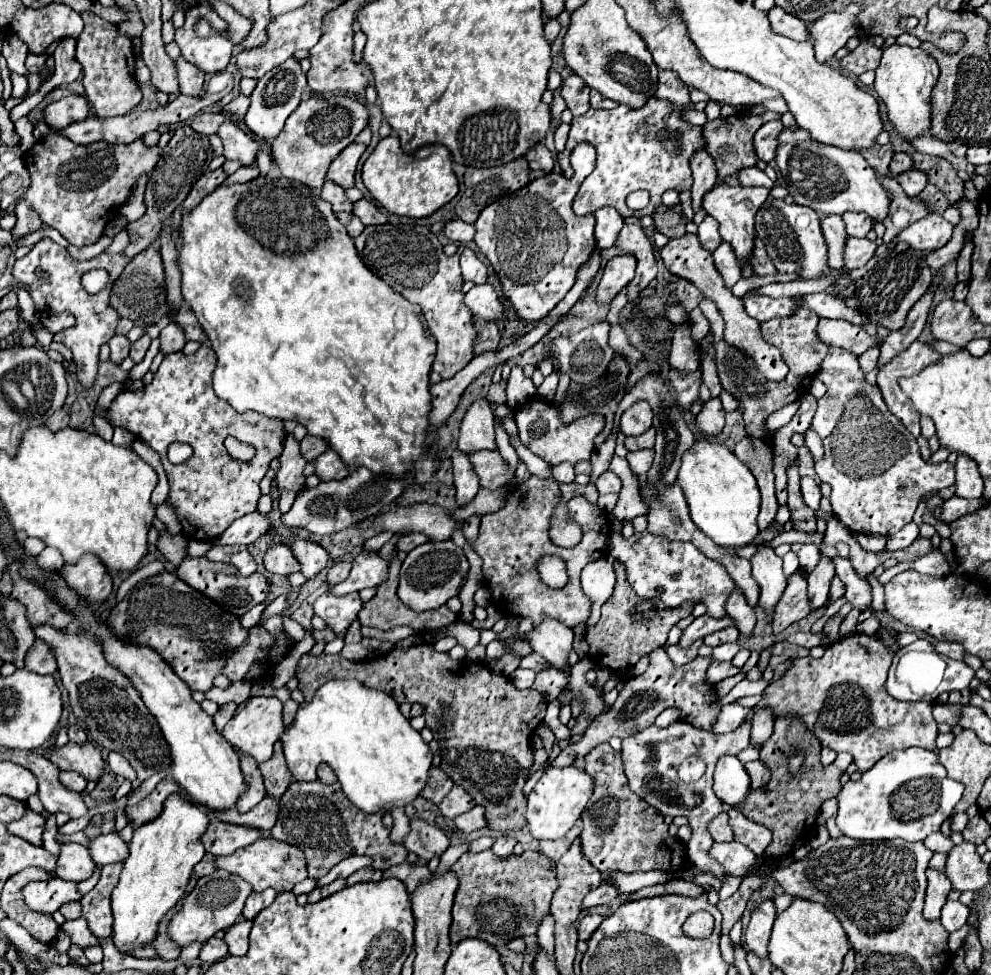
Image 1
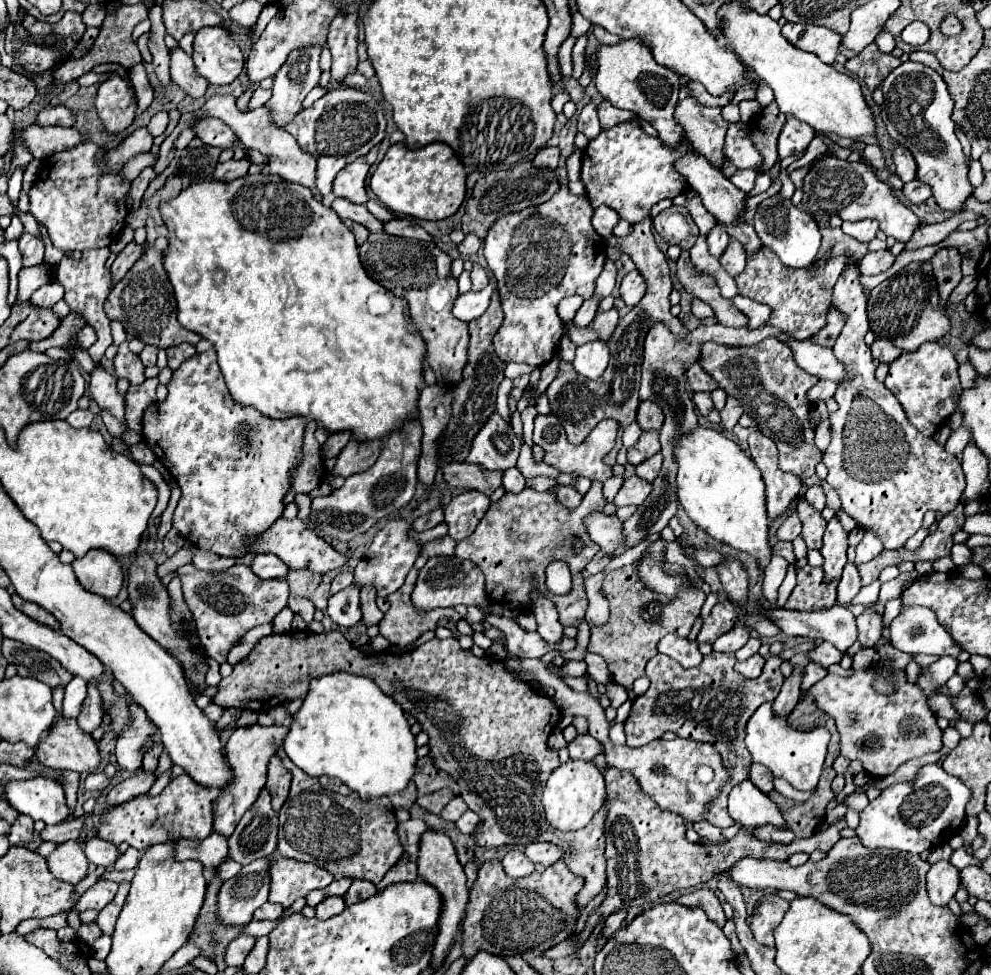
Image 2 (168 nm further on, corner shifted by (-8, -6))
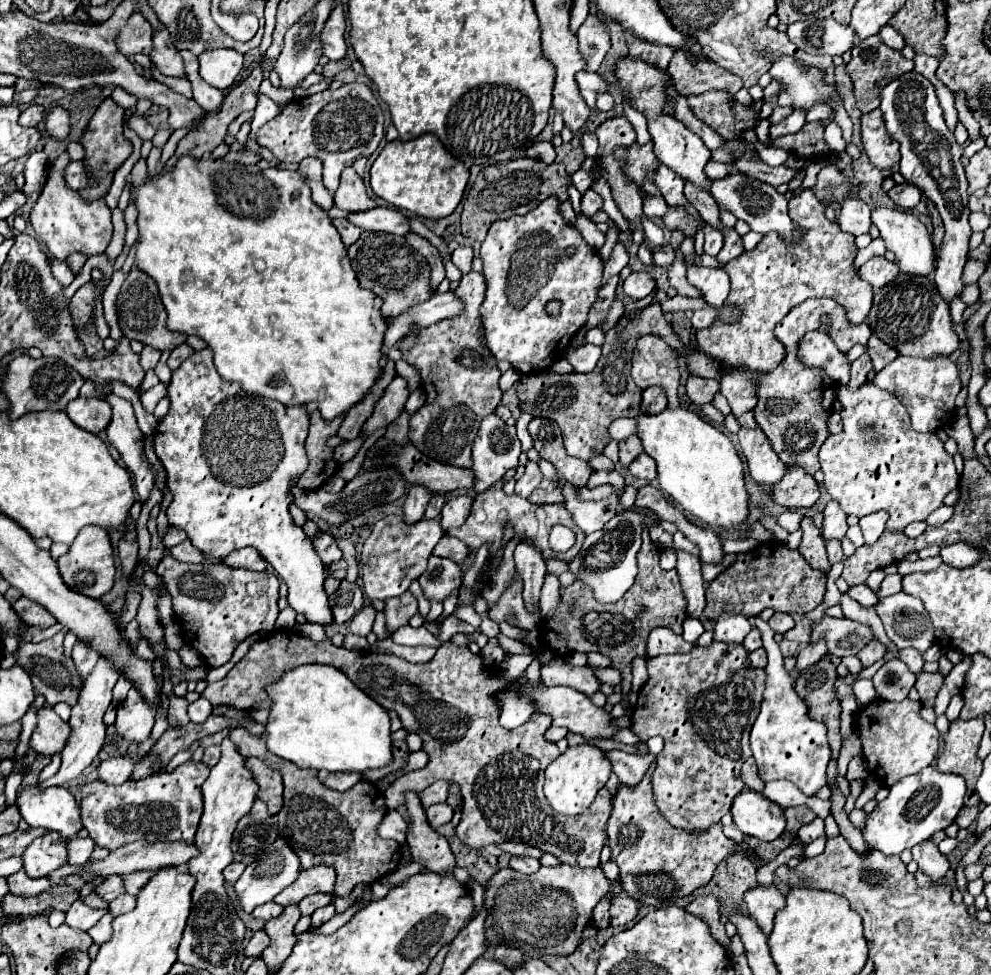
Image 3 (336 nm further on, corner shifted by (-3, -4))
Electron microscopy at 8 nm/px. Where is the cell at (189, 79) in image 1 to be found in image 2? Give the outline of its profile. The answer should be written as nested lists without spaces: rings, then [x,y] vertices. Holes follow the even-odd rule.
[[[181,48],[171,50],[171,80],[191,98],[203,98],[209,82],[199,76],[189,54]]]

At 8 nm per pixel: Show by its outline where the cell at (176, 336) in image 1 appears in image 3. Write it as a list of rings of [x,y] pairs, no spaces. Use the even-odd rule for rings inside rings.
[[[182,344],[182,346],[178,346],[172,354],[170,354],[170,360],[168,360],[168,366],[170,366],[170,370],[176,370],[188,356],[192,356],[194,354],[194,350],[188,346],[188,344]]]

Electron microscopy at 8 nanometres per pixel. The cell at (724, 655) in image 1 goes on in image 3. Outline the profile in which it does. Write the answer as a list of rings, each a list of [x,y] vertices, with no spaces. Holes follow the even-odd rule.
[[[752,628],[750,630],[750,634],[744,638],[744,648],[748,650],[748,652],[754,652],[754,650],[758,650],[760,646],[762,646],[762,640],[760,640],[760,634],[758,634],[758,630],[756,628]]]

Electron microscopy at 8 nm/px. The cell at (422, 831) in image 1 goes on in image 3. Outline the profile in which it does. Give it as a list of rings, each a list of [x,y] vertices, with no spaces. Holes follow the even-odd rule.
[[[388,810],[386,816],[382,818],[380,826],[378,826],[378,834],[382,838],[390,838],[390,840],[394,840],[402,846],[406,842],[406,828],[408,828],[408,824],[400,816],[400,812],[398,810]]]

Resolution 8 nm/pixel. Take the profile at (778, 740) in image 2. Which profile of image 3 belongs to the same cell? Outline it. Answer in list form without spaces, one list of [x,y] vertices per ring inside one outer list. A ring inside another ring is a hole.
[[[756,618],[756,628],[762,634],[764,648],[768,652],[766,666],[766,690],[760,714],[750,732],[752,756],[758,764],[758,774],[764,782],[770,780],[790,780],[806,796],[814,796],[820,788],[826,786],[826,766],[830,760],[830,746],[826,740],[826,724],[816,722],[808,716],[806,702],[796,694],[792,676],[784,670],[784,656],[774,640],[774,630],[768,622]]]

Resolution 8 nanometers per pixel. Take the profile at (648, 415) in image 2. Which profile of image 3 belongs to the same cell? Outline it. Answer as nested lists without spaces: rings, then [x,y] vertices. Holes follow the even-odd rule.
[[[650,386],[642,394],[642,412],[644,414],[658,414],[668,406],[666,392],[660,386]]]

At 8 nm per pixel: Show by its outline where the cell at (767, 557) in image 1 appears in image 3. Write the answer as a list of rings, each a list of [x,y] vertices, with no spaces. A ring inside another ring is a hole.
[[[666,408],[660,414],[640,414],[636,418],[636,434],[642,440],[644,452],[656,460],[658,466],[658,482],[662,490],[672,496],[676,504],[680,504],[686,512],[694,514],[702,522],[710,526],[738,526],[748,516],[748,492],[744,486],[744,466],[738,458],[732,442],[712,424],[702,420],[696,412],[684,408]]]

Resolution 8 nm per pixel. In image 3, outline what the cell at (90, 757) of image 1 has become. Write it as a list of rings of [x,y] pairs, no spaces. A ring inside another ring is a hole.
[[[38,708],[38,724],[36,730],[32,732],[30,746],[40,754],[40,756],[54,756],[56,752],[62,750],[66,744],[66,738],[70,736],[70,726],[60,720],[60,716],[50,708]]]

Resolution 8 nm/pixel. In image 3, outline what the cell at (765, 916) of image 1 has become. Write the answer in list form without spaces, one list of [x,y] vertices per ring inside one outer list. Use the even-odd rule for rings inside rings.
[[[758,884],[756,888],[744,892],[744,902],[748,906],[748,914],[756,918],[764,934],[770,934],[774,914],[784,906],[784,894],[774,884]]]

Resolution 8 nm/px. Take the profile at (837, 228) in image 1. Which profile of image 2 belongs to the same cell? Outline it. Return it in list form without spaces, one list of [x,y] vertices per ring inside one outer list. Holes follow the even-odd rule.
[[[849,262],[833,288],[833,304],[849,316],[833,346],[833,354],[845,366],[847,376],[835,392],[839,410],[829,414],[831,444],[823,454],[829,468],[825,480],[863,530],[871,530],[885,548],[903,548],[907,538],[921,528],[927,510],[947,514],[955,508],[965,490],[965,476],[959,460],[947,454],[933,438],[919,434],[907,422],[895,394],[877,382],[871,352],[863,342],[869,322],[865,312],[867,290],[859,278],[859,262]]]

